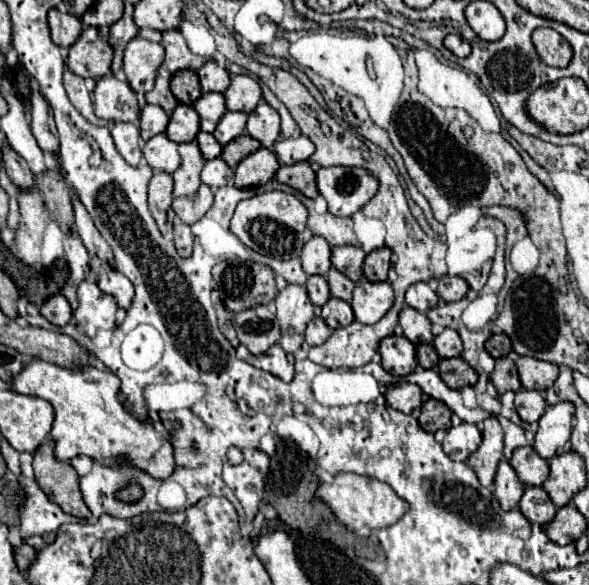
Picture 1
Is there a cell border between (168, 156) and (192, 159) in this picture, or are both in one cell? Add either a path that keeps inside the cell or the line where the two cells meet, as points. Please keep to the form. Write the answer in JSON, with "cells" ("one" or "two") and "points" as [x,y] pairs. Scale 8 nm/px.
{"cells":"two","points":[[172,175],[180,167],[181,164],[180,153],[178,152],[179,145]]}

